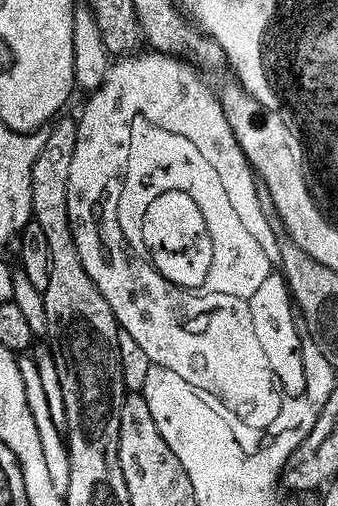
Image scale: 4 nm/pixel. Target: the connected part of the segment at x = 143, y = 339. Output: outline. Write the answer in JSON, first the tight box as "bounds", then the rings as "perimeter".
{"bounds":[67,51,285,431],"perimeter":[[[156,51],[143,52],[122,56],[108,66],[105,81],[88,94],[89,102],[77,121],[75,155],[71,155],[71,171],[67,178],[67,215],[70,217],[70,229],[77,254],[87,275],[91,275],[91,279],[99,287],[103,299],[107,299],[107,307],[111,307],[120,332],[141,348],[146,362],[167,367],[167,371],[175,371],[175,375],[187,379],[191,387],[209,394],[214,401],[227,406],[234,418],[246,425],[246,430],[265,431],[273,426],[275,419],[279,419],[283,408],[283,394],[279,379],[275,379],[275,371],[271,371],[271,363],[267,363],[267,354],[263,352],[255,335],[258,322],[253,318],[253,299],[271,277],[285,279],[281,269],[275,269],[281,267],[279,238],[275,231],[271,231],[271,235],[251,235],[229,199],[229,191],[235,191],[235,187],[243,187],[243,183],[251,180],[255,174],[223,115],[216,92],[201,82],[202,74],[188,60]]]}

